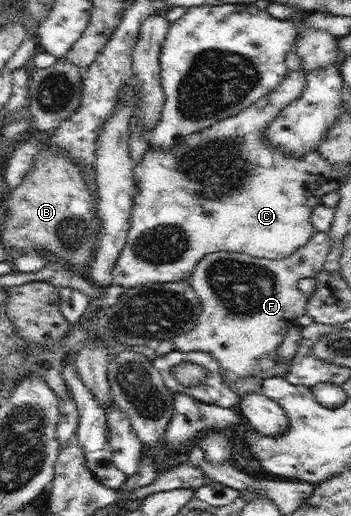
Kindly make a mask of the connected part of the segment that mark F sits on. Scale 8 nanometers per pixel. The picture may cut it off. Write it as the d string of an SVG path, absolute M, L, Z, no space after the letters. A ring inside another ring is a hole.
M315 231L306 245L288 257L275 260L236 252L204 255L188 279L200 299L202 313L188 333L172 340L175 349L210 353L228 387L240 378L283 377L290 372L290 363L282 363L276 354L288 329L306 314L308 302L308 296L298 287L298 280L316 276L330 249L332 239L328 232Z

